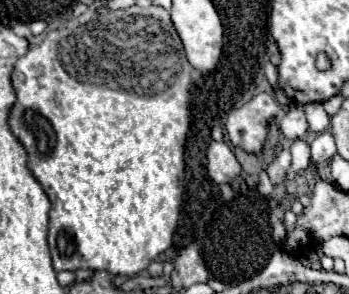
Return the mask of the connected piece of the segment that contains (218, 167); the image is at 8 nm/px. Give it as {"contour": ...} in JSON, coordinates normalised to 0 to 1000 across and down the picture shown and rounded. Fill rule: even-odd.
{"contour":[[[605,483],[593,503],[593,585],[599,599],[622,619],[662,619],[685,599],[691,565],[668,524],[668,510],[656,503],[656,490],[645,483]]]}

